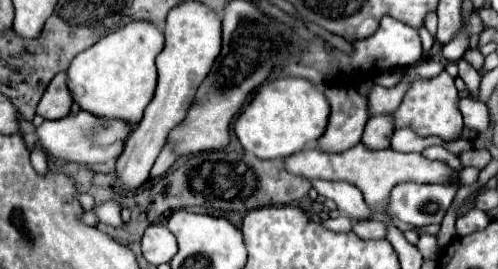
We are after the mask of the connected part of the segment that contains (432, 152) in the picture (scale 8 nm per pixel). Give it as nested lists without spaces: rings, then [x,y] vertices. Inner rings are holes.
[[[440,145],[427,147],[424,151],[422,151],[422,155],[426,157],[426,159],[438,159],[438,161],[442,161],[442,163],[446,163],[446,165],[450,165],[450,167],[454,167],[454,169],[462,171],[460,159],[458,159],[454,153],[450,153],[448,149],[445,149]]]

